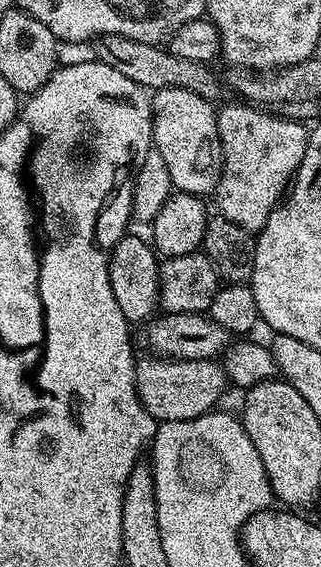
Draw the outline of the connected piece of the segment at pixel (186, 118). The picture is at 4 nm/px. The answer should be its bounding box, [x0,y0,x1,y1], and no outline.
[150,88,223,195]

